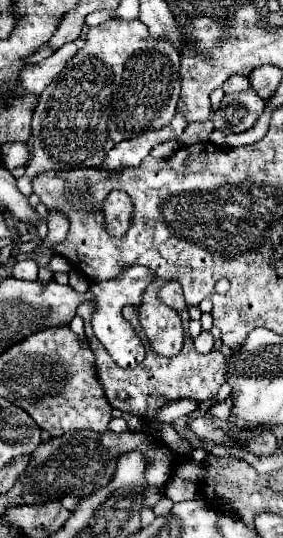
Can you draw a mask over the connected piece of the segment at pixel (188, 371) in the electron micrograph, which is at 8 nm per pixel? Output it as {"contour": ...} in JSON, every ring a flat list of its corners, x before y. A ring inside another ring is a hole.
{"contour":[[177,279,165,281,163,287,159,289,159,299,179,314,183,329,185,329,185,347,173,359,159,359,151,349,147,349,147,355,145,355,143,363,137,369,121,369,121,367,117,367,117,363,111,359,111,355,105,351,105,347,95,339,95,335,91,331,91,311,94,311,93,303,86,300,77,309,77,315,81,315,83,321,85,321,85,333,87,333,87,339,89,339,89,347,91,347,91,351,95,355,97,375,99,375,103,387,105,387,105,395,107,395,107,399,111,403,111,407,117,407,123,413,127,411,127,413,133,413,133,415,139,415,139,417,151,415,155,409,163,407,169,401,179,401,179,399,193,399,197,403,207,401,225,383,223,377,227,373,227,365,225,365,227,361,221,355,221,351,213,349,207,355,195,351,193,339,191,339,188,331,190,316,185,299,183,299,183,287,181,287,181,283],[121,391,127,393,127,399,121,399,119,397]]}

